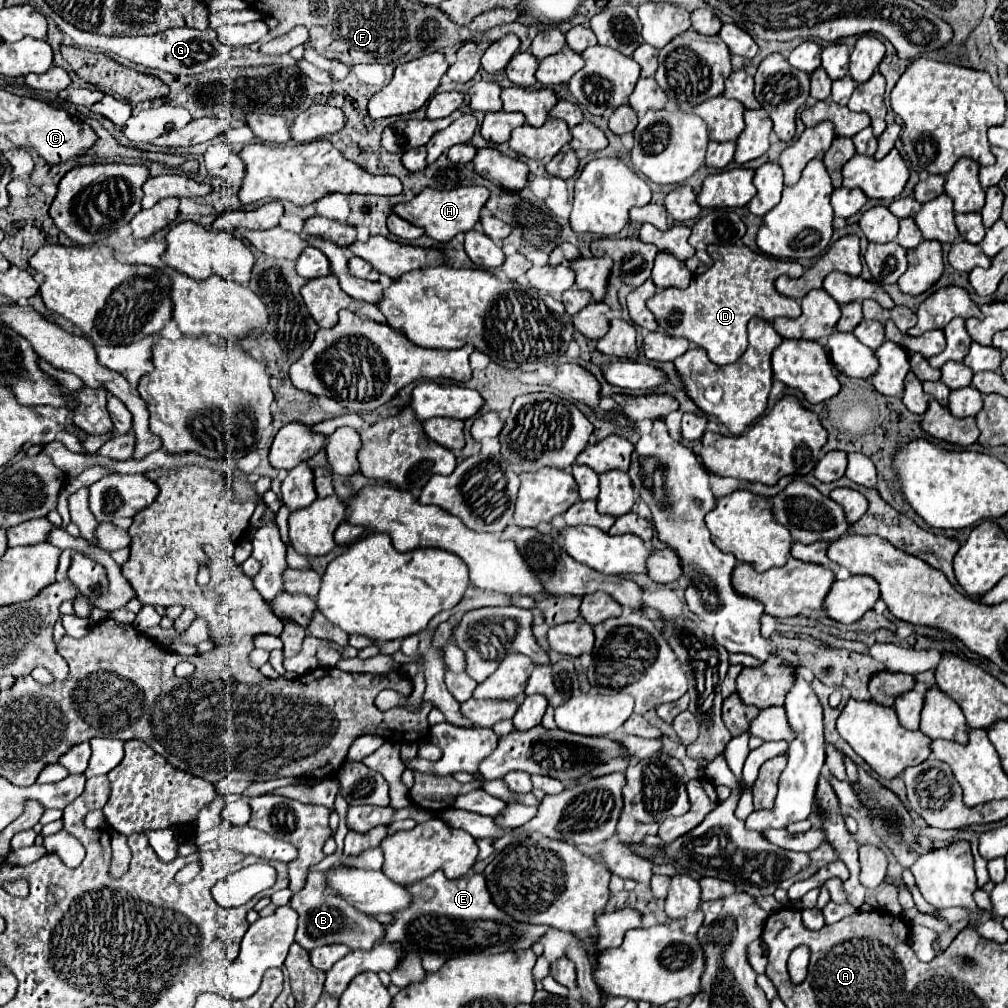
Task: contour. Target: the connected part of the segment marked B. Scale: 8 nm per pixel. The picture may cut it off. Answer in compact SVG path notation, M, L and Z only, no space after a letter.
M310 871L304 889L294 893L290 899L289 904L292 905L292 909L296 909L296 913L300 915L296 943L300 943L308 951L322 947L322 945L332 945L332 943L348 945L352 951L370 951L378 941L384 939L386 925L350 907L340 895L328 895L326 875L328 871Z

